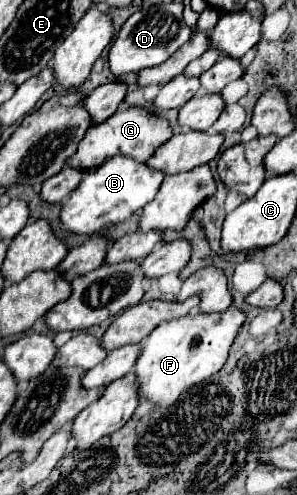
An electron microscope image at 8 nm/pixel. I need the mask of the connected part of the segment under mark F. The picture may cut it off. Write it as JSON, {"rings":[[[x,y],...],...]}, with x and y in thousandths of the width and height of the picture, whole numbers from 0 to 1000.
{"rings":[[[771,620],[751,632],[677,636],[650,632],[616,644],[549,648],[508,677],[475,693],[475,713],[455,729],[455,762],[468,802],[515,818],[515,826],[562,830],[589,818],[630,786],[724,758],[764,729],[771,701],[825,648],[825,632]]]}

